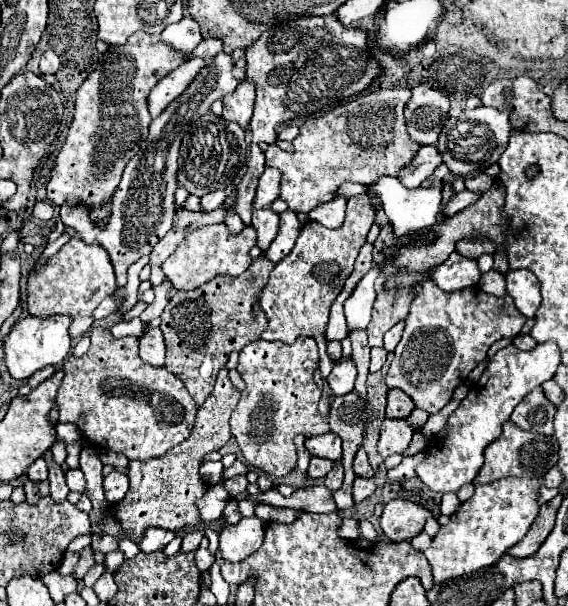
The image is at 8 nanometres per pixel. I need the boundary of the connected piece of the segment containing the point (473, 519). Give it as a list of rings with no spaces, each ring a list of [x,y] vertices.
[[[509,477],[489,485],[477,485],[475,495],[459,505],[449,523],[439,529],[431,541],[431,547],[425,551],[433,579],[441,583],[457,577],[453,573],[455,569],[459,575],[465,575],[497,563],[507,553],[507,549],[527,535],[531,523],[539,515],[539,487],[541,479],[525,477]]]

